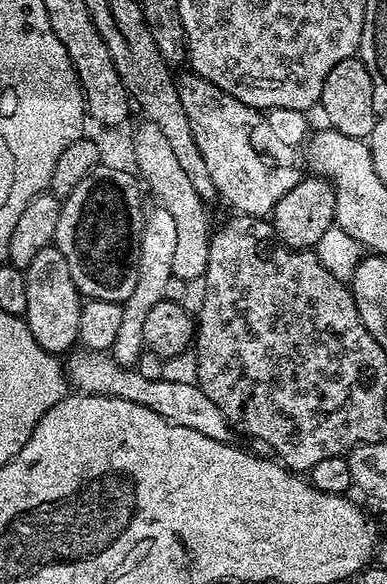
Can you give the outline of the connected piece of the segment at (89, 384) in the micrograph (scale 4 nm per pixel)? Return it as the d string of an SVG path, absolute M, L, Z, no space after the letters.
M77 350L68 357L67 376L74 389L91 396L114 396L123 398L127 402L135 402L139 406L147 406L147 410L155 410L167 422L175 426L187 426L187 430L199 430L199 434L207 434L207 438L215 438L215 442L230 443L235 436L234 429L229 420L203 394L203 390L195 382L189 384L185 380L152 380L143 378L143 374L137 372L136 367L124 368L119 362L115 362L112 355L103 352L91 352L88 350Z

